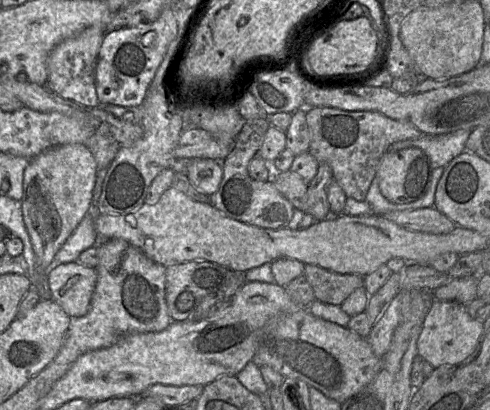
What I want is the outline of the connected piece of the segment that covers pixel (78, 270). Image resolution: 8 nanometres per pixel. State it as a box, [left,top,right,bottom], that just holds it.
[47,261,97,317]

